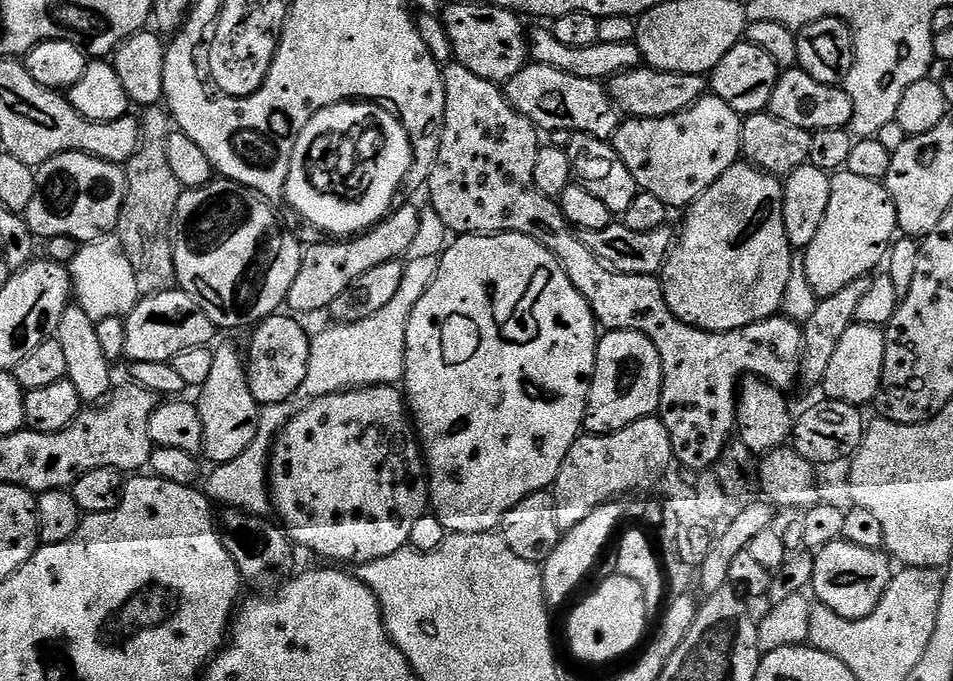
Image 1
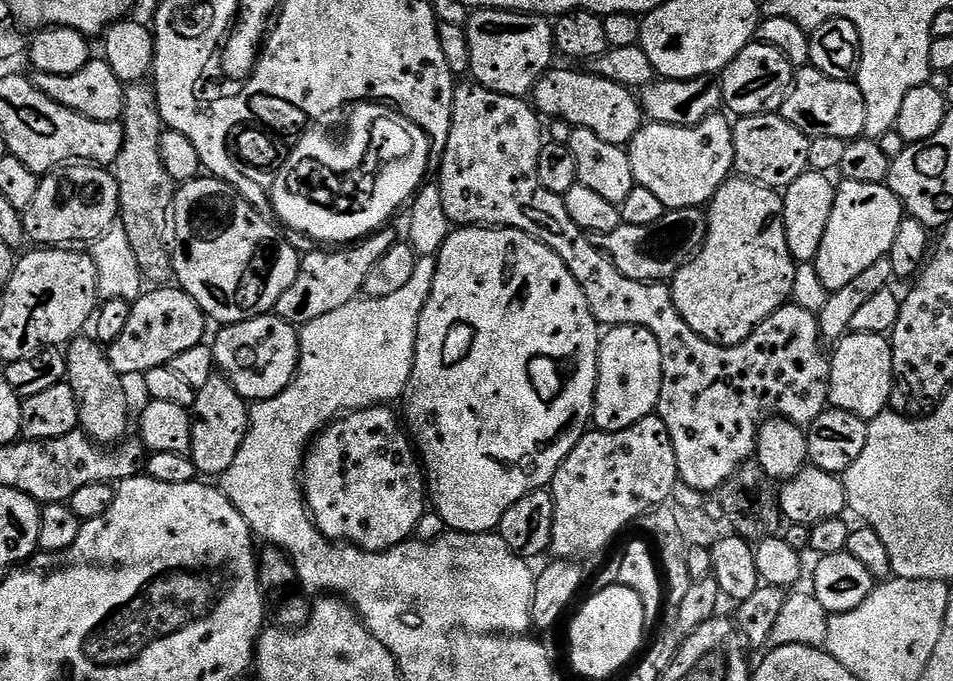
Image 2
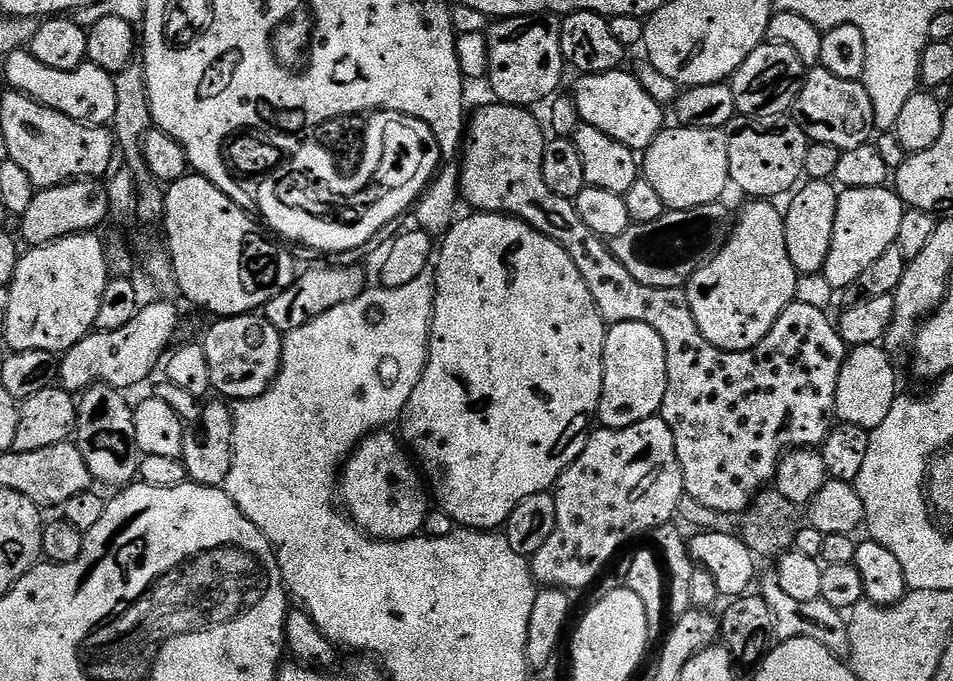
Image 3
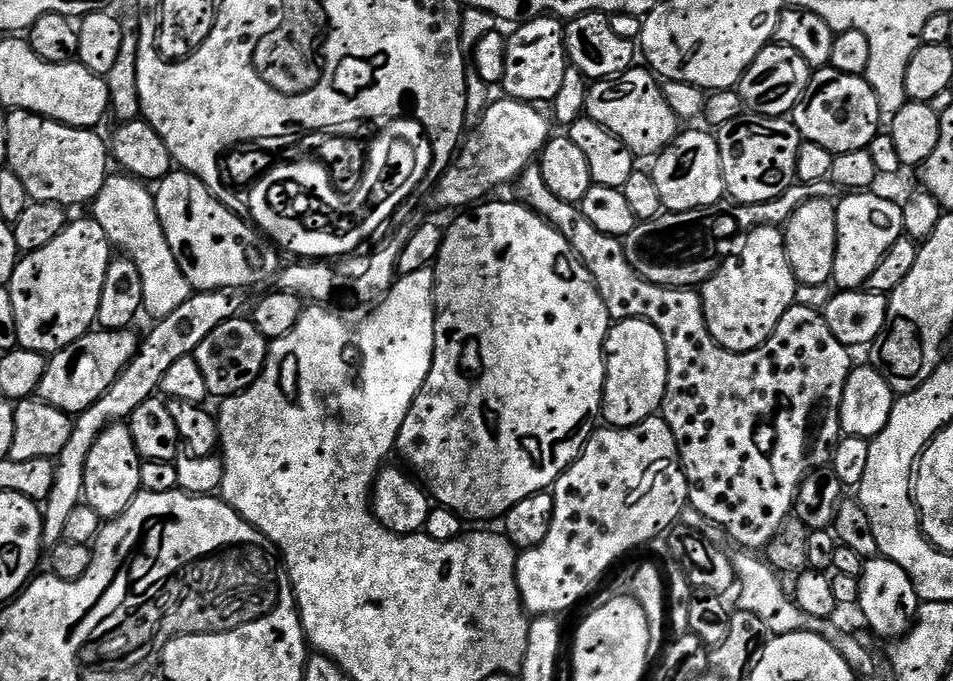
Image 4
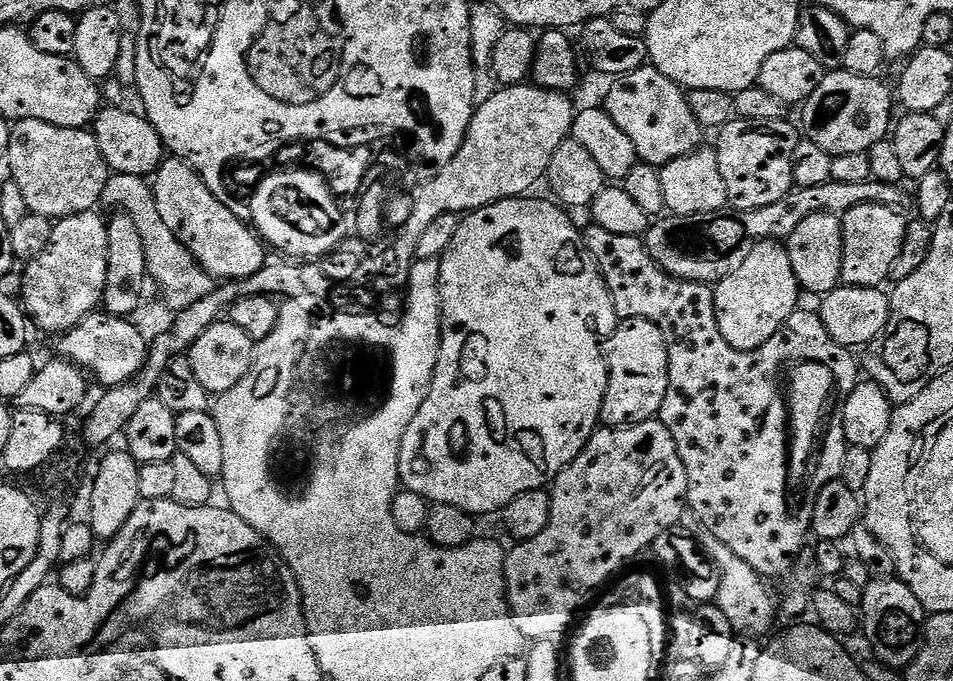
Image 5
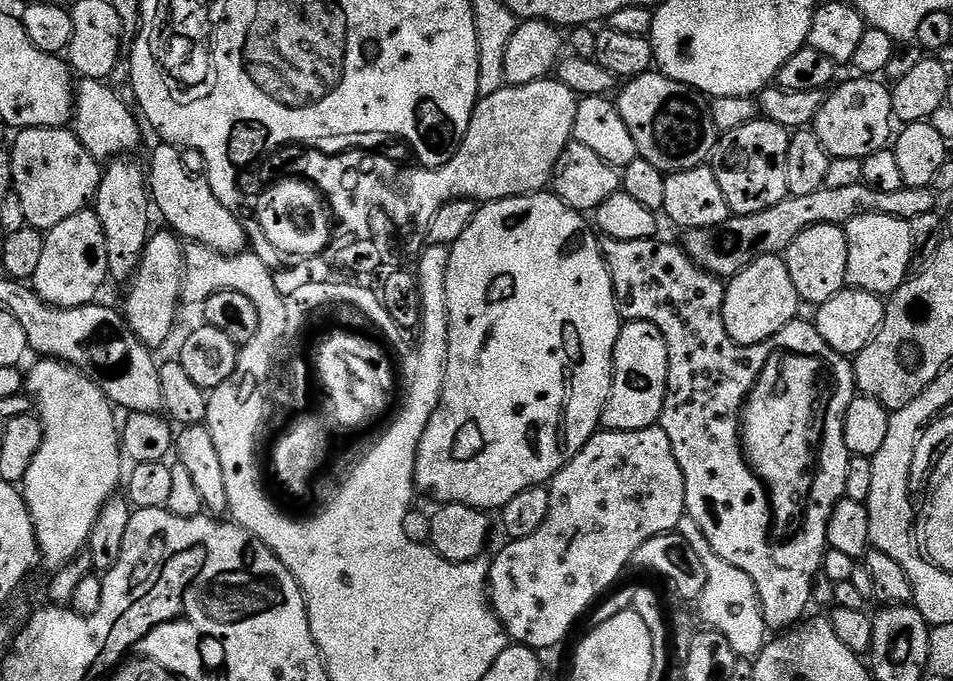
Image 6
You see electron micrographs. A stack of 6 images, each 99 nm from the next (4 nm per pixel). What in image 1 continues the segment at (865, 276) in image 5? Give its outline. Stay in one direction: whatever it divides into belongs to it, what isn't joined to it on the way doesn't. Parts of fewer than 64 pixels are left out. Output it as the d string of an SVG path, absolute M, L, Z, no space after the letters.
M841 170L832 176L832 189L830 190L830 206L826 206L826 218L822 218L822 226L814 236L814 242L803 253L805 270L814 294L819 298L838 294L845 286L850 286L858 278L875 273L876 267L885 263L886 257L898 236L896 222L896 207L892 195L887 187L879 180L858 178L858 174L850 174Z

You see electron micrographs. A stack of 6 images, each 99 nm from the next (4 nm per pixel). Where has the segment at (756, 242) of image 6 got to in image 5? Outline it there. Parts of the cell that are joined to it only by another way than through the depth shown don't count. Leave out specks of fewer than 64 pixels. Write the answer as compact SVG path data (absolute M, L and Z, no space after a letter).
M827 180L822 186L796 188L787 192L778 202L770 202L770 206L762 206L749 212L721 210L710 214L694 214L693 216L674 216L660 218L649 227L642 239L650 258L658 262L666 274L679 280L689 280L699 284L715 286L722 278L734 274L738 263L736 256L736 220L740 223L740 232L748 242L762 240L787 241L794 230L798 230L798 222L806 222L810 214L829 212L843 217L845 212L854 210L854 206L863 204L881 204L887 208L899 209L904 196L897 185L867 180L866 182L838 182Z

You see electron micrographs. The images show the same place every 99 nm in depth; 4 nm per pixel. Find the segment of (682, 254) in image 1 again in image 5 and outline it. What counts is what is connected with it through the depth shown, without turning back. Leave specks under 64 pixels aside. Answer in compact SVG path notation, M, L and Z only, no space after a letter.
M762 240L751 245L748 257L737 263L734 274L722 278L715 285L716 317L718 330L730 346L752 352L762 347L797 311L796 303L802 291L798 278L794 278L794 266L790 266L790 254L779 240Z

